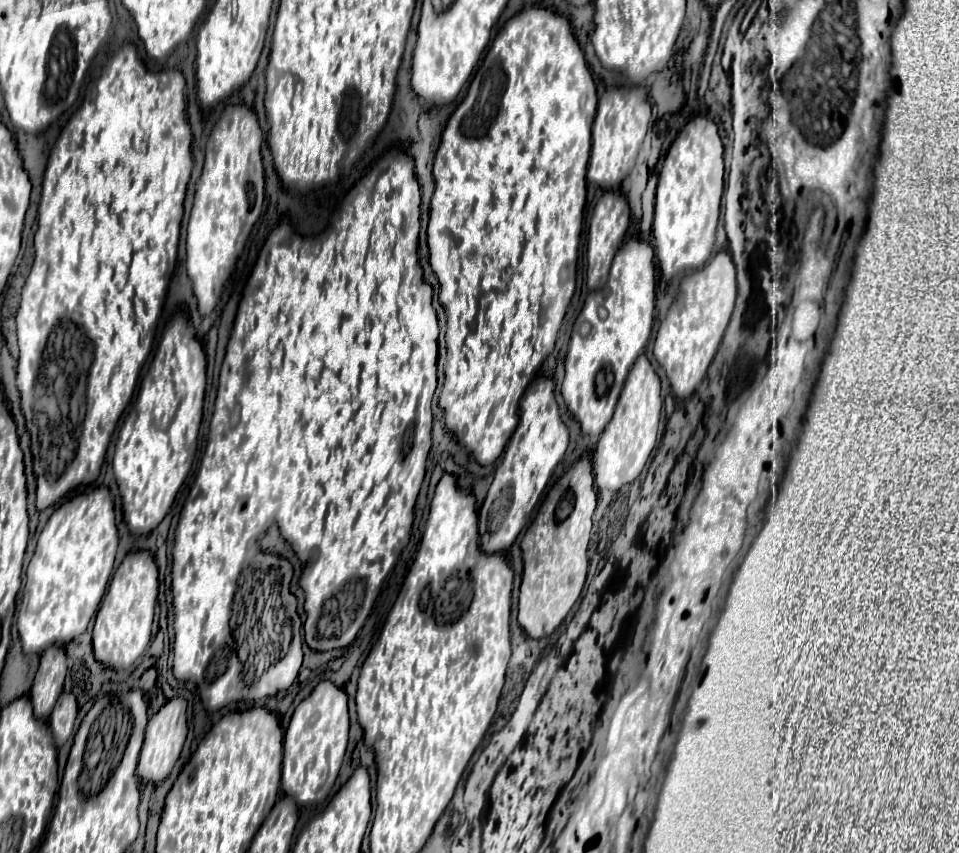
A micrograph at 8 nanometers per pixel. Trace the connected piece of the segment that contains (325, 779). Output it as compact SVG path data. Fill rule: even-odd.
M319 682L311 694L295 708L283 738L283 764L281 764L281 790L291 796L299 806L321 804L339 772L345 756L349 734L347 694L333 682Z

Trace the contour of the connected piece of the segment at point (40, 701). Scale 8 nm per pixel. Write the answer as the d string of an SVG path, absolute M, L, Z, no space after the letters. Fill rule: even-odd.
M49 646L41 654L39 670L35 674L33 686L31 686L31 702L35 716L41 720L47 720L65 682L65 648L63 646Z

